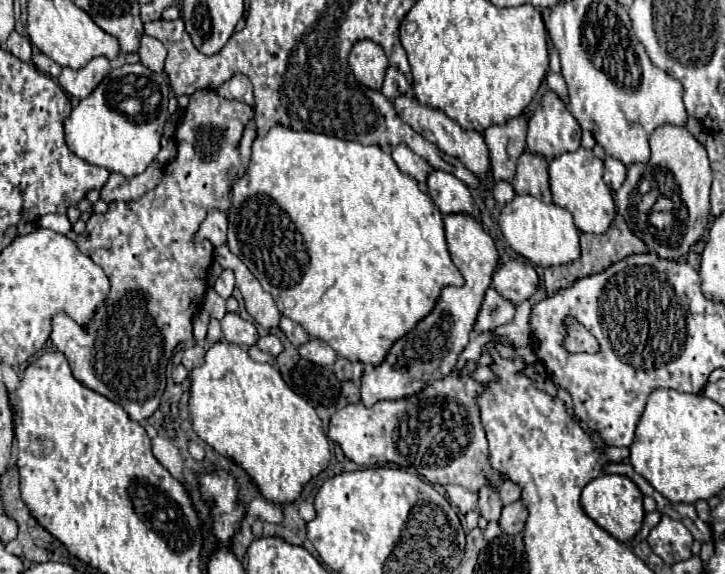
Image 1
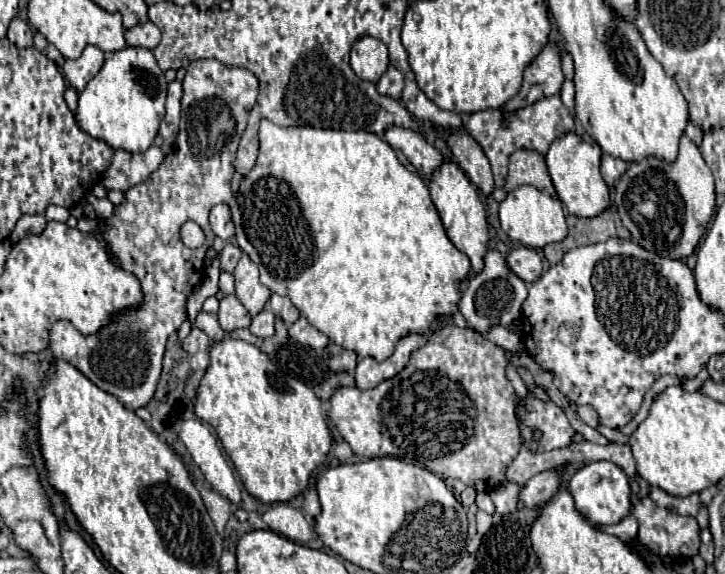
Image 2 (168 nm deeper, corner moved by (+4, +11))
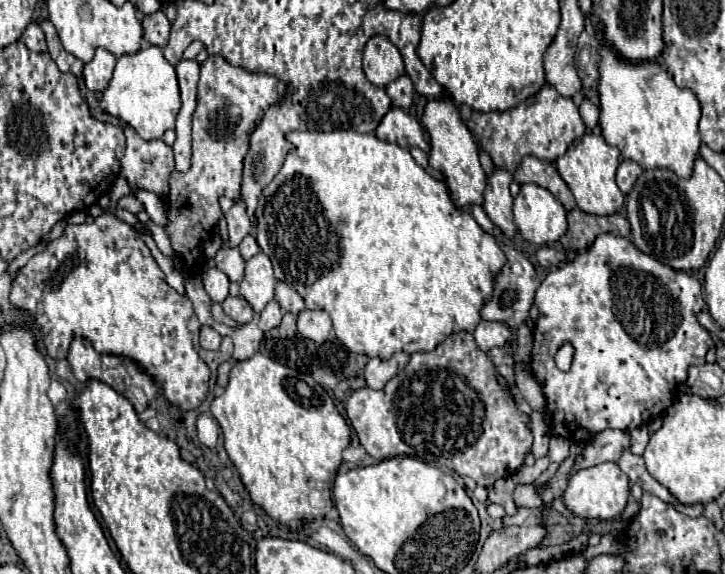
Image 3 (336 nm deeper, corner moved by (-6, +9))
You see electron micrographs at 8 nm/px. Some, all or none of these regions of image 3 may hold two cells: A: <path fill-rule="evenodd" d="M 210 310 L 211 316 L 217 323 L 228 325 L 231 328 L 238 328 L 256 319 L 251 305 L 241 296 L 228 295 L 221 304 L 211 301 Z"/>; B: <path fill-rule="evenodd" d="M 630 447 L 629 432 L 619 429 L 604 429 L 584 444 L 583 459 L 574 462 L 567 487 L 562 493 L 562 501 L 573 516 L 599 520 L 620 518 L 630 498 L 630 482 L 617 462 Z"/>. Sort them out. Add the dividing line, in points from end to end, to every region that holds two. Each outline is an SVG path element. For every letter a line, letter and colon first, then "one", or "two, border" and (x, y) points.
A: two, border (220, 304), (222, 310), (238, 325)
B: two, border (616, 463), (614, 461), (603, 461), (592, 466), (572, 470)

